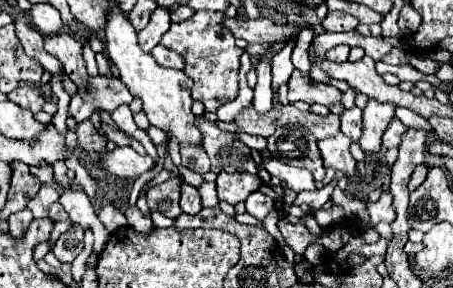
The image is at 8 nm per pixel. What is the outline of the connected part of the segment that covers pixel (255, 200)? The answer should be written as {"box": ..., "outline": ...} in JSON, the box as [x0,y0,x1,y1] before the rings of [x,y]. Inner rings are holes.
{"box":[245,192,273,220],"outline":[[[253,192],[247,200],[245,200],[247,212],[259,220],[263,220],[271,210],[273,210],[273,198],[265,196],[263,192]]]}

